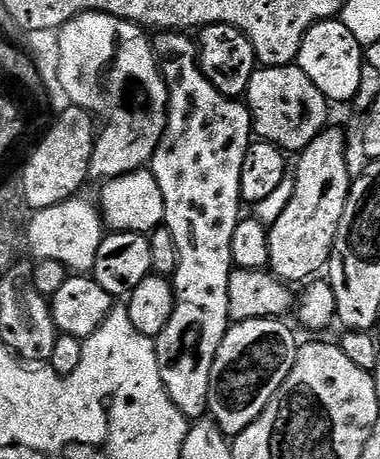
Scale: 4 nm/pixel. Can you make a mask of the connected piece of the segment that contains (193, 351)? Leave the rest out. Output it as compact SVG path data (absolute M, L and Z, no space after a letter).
M166 31L155 39L155 51L160 56L161 76L165 78L169 94L169 114L165 132L155 149L151 170L159 189L163 192L165 210L164 227L175 237L175 249L179 249L177 272L171 276L173 284L173 312L158 335L157 360L159 377L185 418L190 421L206 418L209 410L209 386L211 365L215 365L215 353L223 345L223 337L229 332L231 320L227 305L227 281L235 270L231 257L231 236L235 225L242 219L243 200L239 189L239 176L243 174L243 157L247 153L253 133L253 115L241 99L228 99L201 71L199 47L180 31Z

